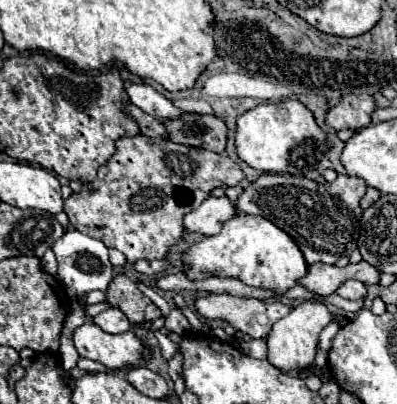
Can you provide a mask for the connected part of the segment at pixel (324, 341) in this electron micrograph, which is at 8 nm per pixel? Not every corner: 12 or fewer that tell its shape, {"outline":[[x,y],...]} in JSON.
{"outline":[[331,322],[320,334],[318,350],[329,351],[340,326]]}

